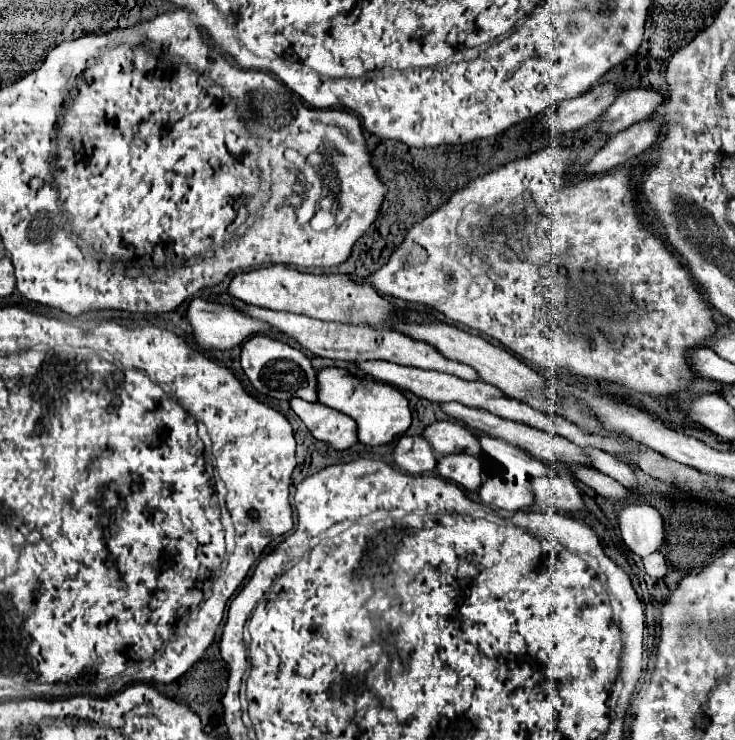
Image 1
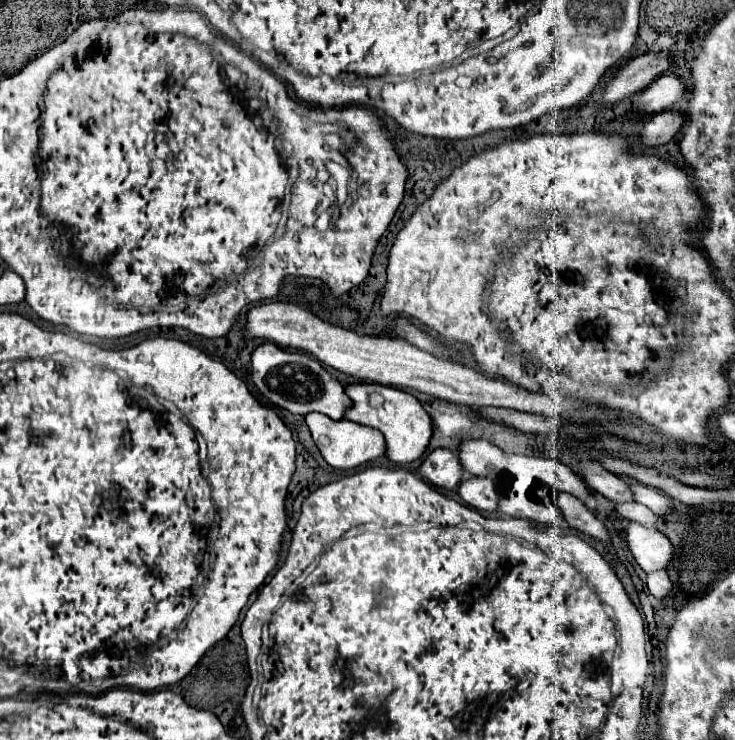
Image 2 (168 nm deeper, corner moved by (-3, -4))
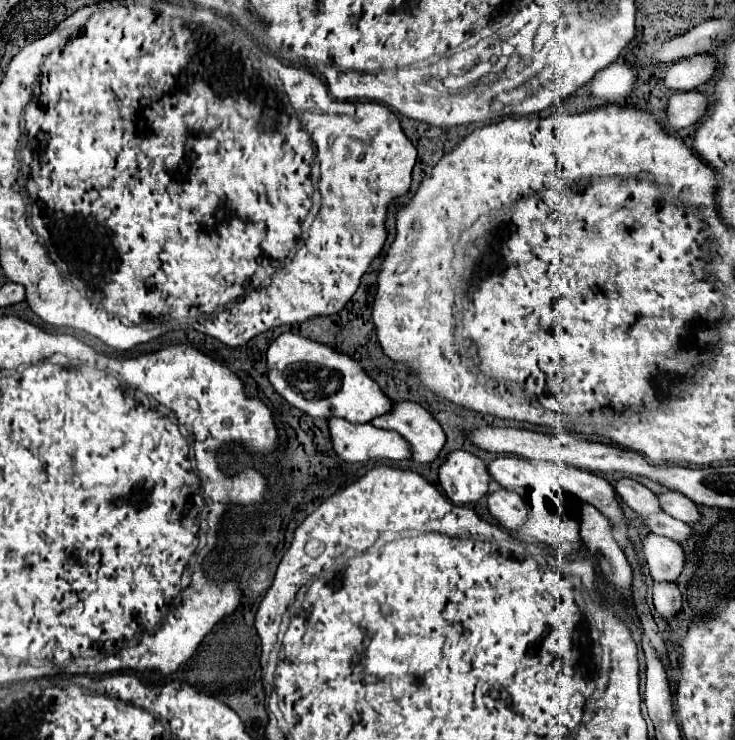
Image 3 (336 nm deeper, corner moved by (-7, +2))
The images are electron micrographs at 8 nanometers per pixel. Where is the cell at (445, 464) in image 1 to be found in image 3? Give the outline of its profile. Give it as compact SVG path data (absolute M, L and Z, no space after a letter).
M499 488L497 492L491 492L487 496L487 504L489 504L489 512L491 516L499 522L499 526L503 526L509 532L517 532L521 530L521 526L525 524L527 518L527 504L521 496L517 496L515 492L509 492L505 488Z

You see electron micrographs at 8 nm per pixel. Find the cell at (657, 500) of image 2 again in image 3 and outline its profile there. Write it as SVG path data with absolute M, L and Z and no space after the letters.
M665 492L665 494L659 494L659 502L661 502L661 508L673 516L673 518L679 518L687 524L695 524L699 520L699 510L697 506L683 494L679 492Z

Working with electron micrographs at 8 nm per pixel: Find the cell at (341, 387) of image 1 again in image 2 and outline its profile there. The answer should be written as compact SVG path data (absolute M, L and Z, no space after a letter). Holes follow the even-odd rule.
M355 382L345 386L345 394L351 398L351 406L345 410L345 418L363 426L371 426L379 430L385 438L385 456L397 464L413 462L423 456L429 438L431 438L431 418L423 410L423 406L417 402L415 396L397 390L393 386L381 386L381 384L367 384L367 382ZM369 392L379 392L385 402L381 408L371 408L367 402Z

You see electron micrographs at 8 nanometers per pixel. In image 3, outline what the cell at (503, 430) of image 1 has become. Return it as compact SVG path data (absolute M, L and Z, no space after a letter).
M631 478L617 480L617 494L621 496L621 500L631 510L635 510L643 518L647 518L649 514L661 512L661 506L659 506L657 496L649 488L645 488L643 484L639 484L639 482L631 480Z

